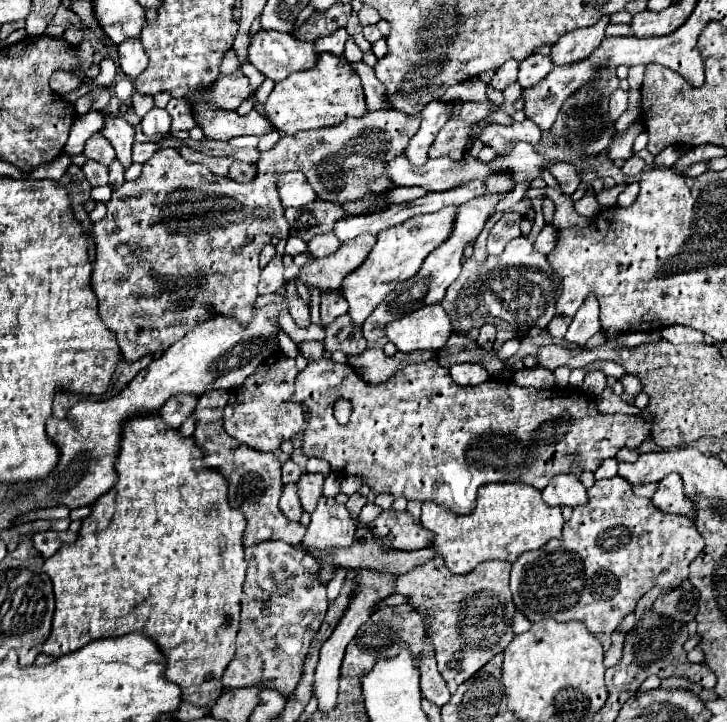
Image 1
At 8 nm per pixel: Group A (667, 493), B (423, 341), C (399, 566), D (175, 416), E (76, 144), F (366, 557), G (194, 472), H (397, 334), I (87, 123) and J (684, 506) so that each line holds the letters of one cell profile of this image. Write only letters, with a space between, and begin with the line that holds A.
A J
B H
C F
D
E I
G

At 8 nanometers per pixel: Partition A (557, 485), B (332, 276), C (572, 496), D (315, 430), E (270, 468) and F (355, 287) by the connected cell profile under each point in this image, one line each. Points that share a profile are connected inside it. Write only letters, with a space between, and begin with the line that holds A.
A C
B
D
E
F

